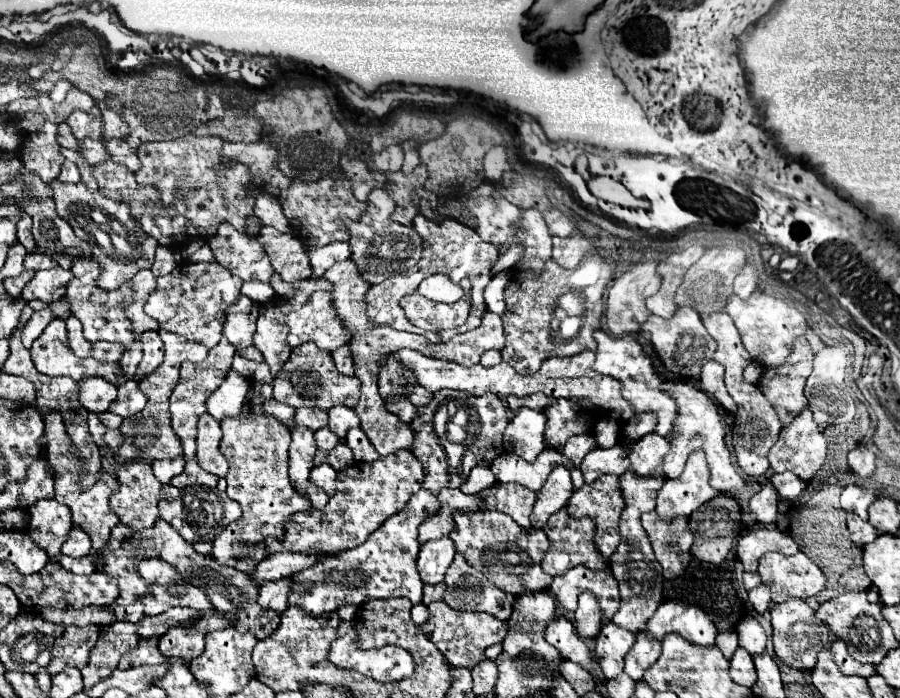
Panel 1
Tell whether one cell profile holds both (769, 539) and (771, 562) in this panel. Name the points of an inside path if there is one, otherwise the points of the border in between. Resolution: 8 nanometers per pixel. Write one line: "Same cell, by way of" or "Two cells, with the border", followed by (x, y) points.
Two cells, with the border (757, 571), (758, 561), (767, 552), (773, 551), (785, 556), (794, 556), (800, 551)

